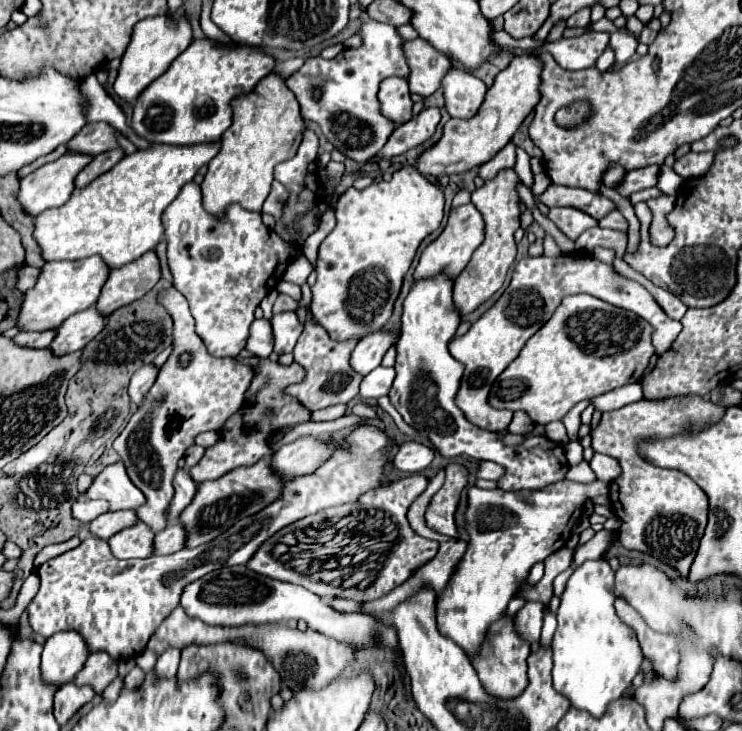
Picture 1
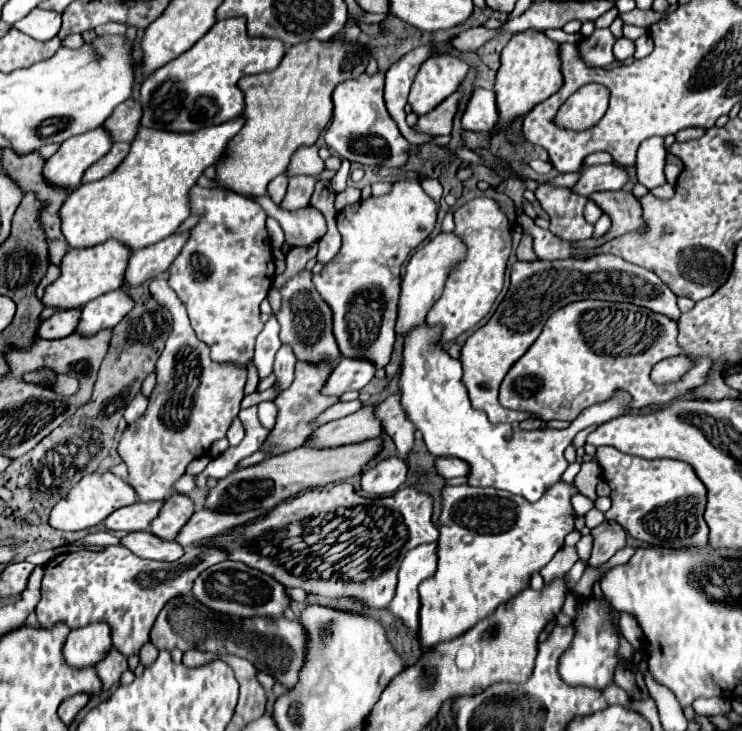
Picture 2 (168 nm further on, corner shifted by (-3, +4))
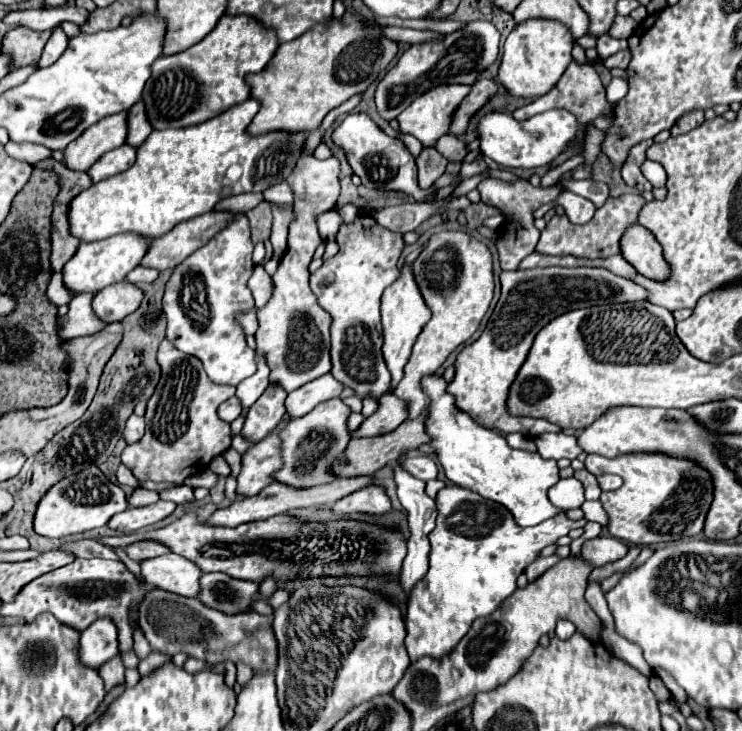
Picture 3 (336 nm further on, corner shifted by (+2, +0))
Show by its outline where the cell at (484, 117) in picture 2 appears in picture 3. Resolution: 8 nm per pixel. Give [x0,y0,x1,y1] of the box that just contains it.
[480,109,578,169]

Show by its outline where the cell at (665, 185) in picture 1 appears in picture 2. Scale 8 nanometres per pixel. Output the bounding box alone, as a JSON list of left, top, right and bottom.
[635,137,667,189]

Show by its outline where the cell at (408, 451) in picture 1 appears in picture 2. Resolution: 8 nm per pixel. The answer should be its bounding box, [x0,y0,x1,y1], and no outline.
[361,457,409,497]

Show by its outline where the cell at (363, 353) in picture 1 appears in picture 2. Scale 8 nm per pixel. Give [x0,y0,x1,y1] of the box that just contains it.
[325,357,377,395]

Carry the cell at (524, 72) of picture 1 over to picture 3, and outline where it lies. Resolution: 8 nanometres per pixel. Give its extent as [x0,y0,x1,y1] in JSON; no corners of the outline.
[498,19,574,97]

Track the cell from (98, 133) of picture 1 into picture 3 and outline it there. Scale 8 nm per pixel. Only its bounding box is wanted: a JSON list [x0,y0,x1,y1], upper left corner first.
[126,101,154,147]

